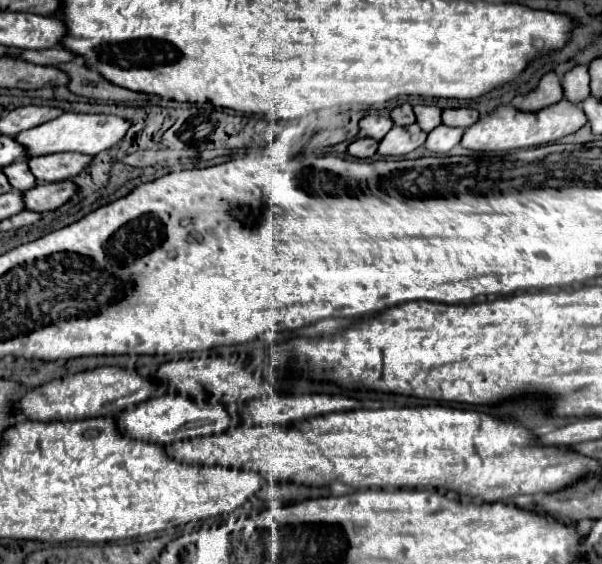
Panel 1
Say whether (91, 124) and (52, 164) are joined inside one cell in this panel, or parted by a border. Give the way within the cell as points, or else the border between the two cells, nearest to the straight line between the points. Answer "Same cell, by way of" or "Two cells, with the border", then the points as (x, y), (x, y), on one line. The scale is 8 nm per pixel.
Two cells, with the border (27, 159), (39, 158), (43, 155), (47, 156), (52, 154), (63, 153), (90, 155), (93, 158)

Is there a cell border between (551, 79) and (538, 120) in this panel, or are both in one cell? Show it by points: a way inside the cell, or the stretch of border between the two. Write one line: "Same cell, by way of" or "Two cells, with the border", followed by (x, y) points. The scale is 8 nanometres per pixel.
Two cells, with the border (510, 104), (513, 104), (521, 111), (533, 112), (543, 110), (545, 107), (550, 107), (564, 100)

